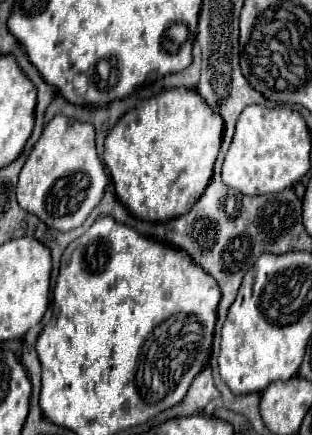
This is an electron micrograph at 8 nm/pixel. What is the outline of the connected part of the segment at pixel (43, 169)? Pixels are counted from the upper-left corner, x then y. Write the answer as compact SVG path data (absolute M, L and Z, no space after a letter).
M55 115L43 129L41 139L35 143L19 173L17 201L25 211L37 215L47 227L71 231L79 227L101 201L105 185L107 175L95 149L95 127L65 115Z

